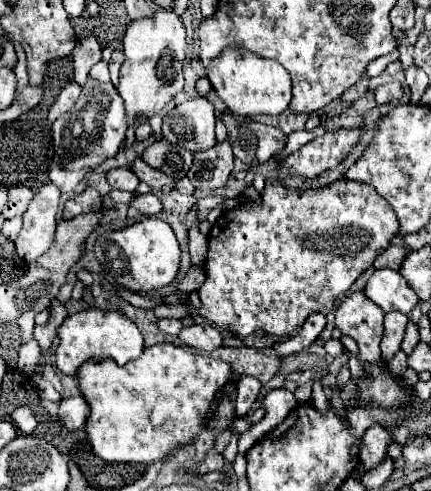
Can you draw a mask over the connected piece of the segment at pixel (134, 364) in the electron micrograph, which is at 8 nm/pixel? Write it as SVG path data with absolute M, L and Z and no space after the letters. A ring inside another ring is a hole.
M155 344L145 348L143 356L127 362L125 366L115 364L111 358L103 362L85 362L77 370L79 392L87 400L91 414L87 416L85 430L91 442L95 456L105 462L133 462L133 464L151 464L161 460L171 448L191 442L199 432L205 420L215 414L211 400L215 394L229 382L231 366L219 358L195 356L183 346L175 344Z

